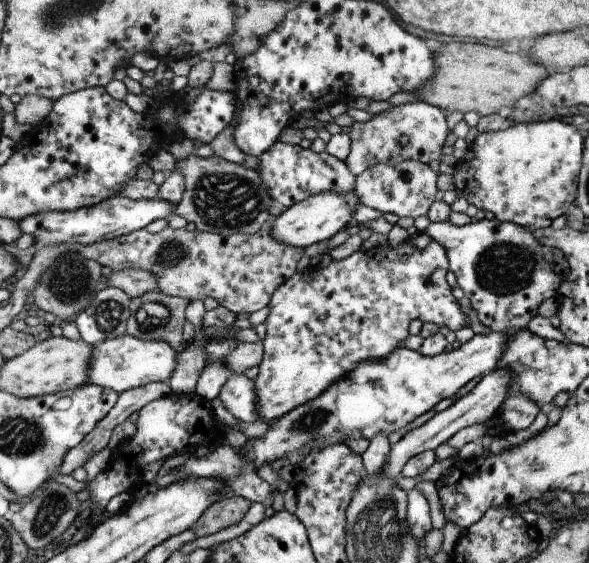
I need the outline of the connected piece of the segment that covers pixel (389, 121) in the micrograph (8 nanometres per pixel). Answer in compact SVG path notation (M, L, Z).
M416 101L392 105L366 122L354 121L349 133L351 151L344 162L358 176L367 168L379 164L395 167L401 162L415 160L428 165L432 160L441 160L444 143L452 132L446 123L446 117L447 114L442 109Z

